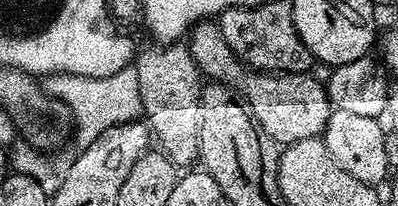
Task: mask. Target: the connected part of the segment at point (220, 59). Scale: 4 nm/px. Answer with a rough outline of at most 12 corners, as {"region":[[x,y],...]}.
{"region":[[201,20],[186,47],[281,147],[321,137],[334,109],[311,73],[253,70]]}

